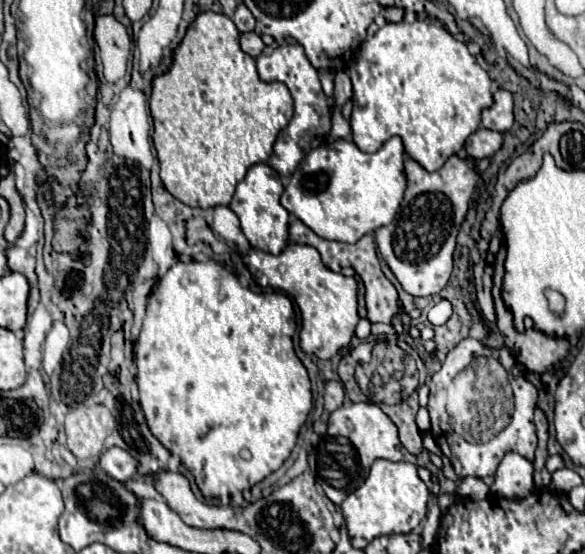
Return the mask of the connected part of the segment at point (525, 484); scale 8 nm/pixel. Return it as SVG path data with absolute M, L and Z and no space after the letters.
M506 453L502 463L498 465L498 471L494 475L494 485L490 487L494 495L508 497L508 499L524 499L532 493L534 481L532 481L534 467L530 461L526 461L518 453Z

